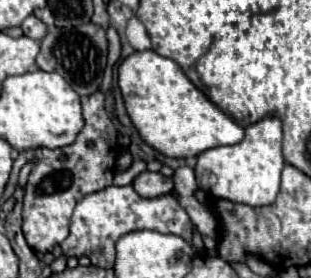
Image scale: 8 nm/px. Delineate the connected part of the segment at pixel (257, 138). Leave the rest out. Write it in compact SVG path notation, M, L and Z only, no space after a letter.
M264 117L262 121L244 129L244 139L236 145L206 149L196 157L196 175L212 171L218 181L210 187L210 195L232 203L244 203L252 207L272 205L280 189L280 173L284 169L282 157L282 121L278 117Z

